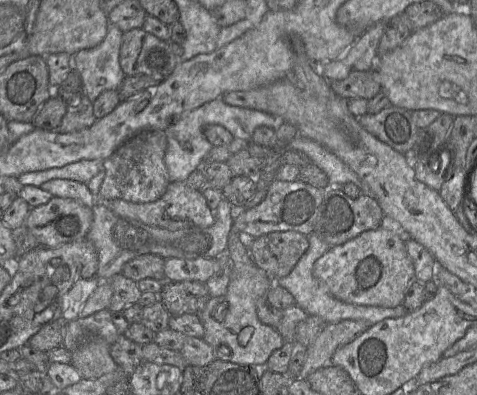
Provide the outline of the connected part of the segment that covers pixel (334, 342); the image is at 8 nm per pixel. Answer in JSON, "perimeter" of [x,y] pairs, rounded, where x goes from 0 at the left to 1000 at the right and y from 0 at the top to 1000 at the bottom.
{"perimeter":[[[719,810],[683,820],[642,886],[642,909],[623,957],[642,959],[669,932],[696,922],[706,884],[738,866],[776,825],[765,810]]]}

